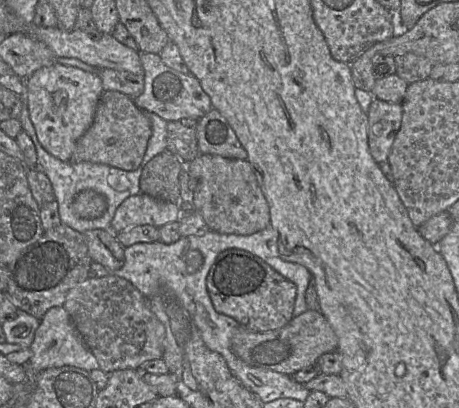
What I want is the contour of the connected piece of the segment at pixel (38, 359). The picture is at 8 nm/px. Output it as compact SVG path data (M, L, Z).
M63 306L50 308L43 315L40 324L35 331L30 349L32 351L32 357L26 365L26 368L28 369L28 380L22 386L22 392L28 391L31 387L30 377L32 374L48 368L73 366L88 372L99 369L99 364L95 356L84 343L68 312Z

